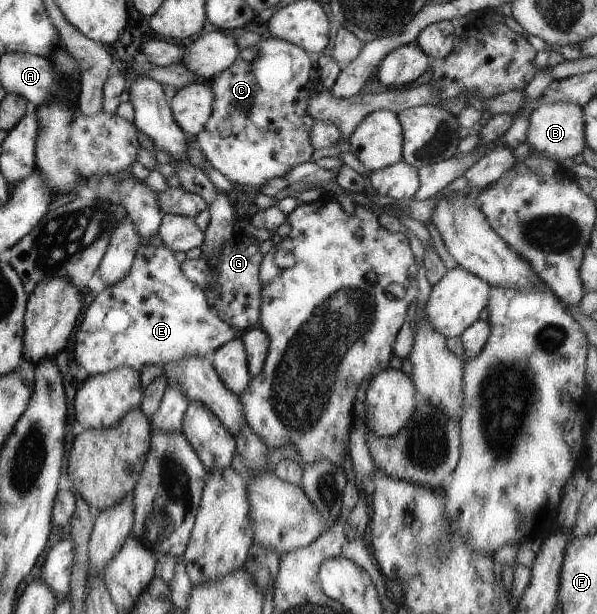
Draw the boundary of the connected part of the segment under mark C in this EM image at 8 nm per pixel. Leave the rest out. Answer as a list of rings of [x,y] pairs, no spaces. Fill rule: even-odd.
[[[262,38],[256,45],[242,49],[239,51],[236,60],[228,68],[216,74],[210,81],[208,81],[211,93],[213,94],[213,101],[211,106],[210,116],[206,119],[202,130],[196,134],[195,141],[197,142],[200,151],[204,158],[210,163],[214,170],[218,171],[224,178],[234,184],[250,187],[260,187],[264,185],[269,179],[276,177],[283,177],[290,171],[303,162],[308,162],[313,153],[312,145],[310,144],[309,132],[312,125],[315,123],[313,118],[307,113],[307,106],[311,93],[307,91],[306,84],[310,79],[310,69],[312,68],[312,59],[310,55],[306,54],[302,49],[297,46],[291,45],[286,41],[279,38]]]

